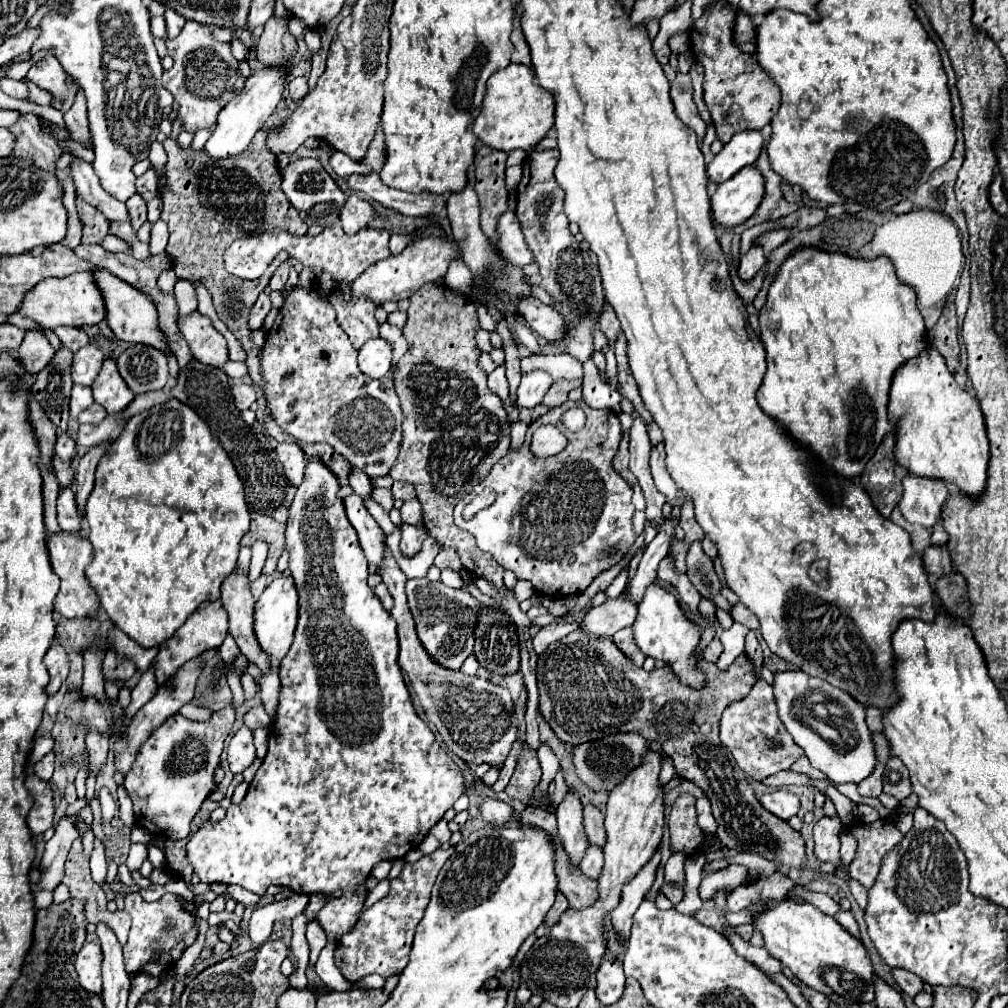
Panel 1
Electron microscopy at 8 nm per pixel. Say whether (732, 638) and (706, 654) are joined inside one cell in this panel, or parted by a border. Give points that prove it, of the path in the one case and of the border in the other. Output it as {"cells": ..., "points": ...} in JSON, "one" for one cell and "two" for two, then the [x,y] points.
{"cells":"two","points":[[716,663],[717,661],[719,661],[719,657],[721,657],[721,653],[723,652],[723,644],[721,643],[721,640],[719,639],[718,635]]}

